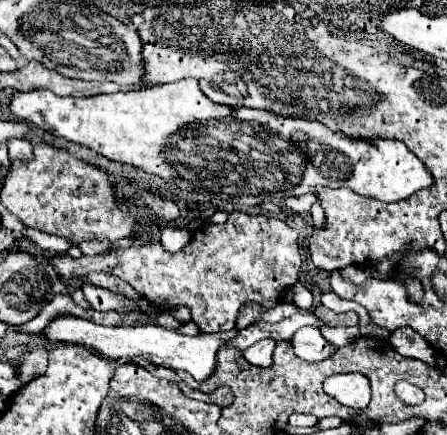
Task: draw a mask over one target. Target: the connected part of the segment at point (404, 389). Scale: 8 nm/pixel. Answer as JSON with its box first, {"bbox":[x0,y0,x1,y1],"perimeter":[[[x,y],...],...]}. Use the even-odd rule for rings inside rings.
{"bbox":[396,381,424,405],"perimeter":[[[398,381],[396,391],[398,391],[398,397],[402,397],[402,401],[406,401],[408,405],[416,405],[424,397],[424,393],[418,387],[414,387],[414,385],[406,383],[406,381]]]}

